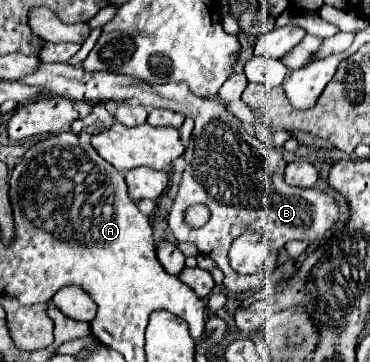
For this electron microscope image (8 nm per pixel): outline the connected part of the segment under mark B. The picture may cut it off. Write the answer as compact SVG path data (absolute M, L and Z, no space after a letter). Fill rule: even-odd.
M40 64L32 74L26 74L22 82L28 84L28 86L44 86L50 94L64 96L64 98L70 98L70 100L84 100L84 102L92 102L92 104L102 104L102 102L108 102L108 100L114 100L114 102L122 104L122 102L134 100L136 104L142 104L142 106L146 106L146 108L168 108L168 110L172 110L172 112L180 112L180 114L184 114L184 116L194 118L194 124L196 124L196 126L194 126L194 132L192 132L192 138L190 138L190 146L188 146L186 152L184 152L186 170L184 170L184 174L182 174L182 182L180 182L180 188L178 188L178 196L176 196L176 200L174 200L174 206L172 206L172 210L170 210L170 214L168 214L168 224L170 224L170 230L172 230L172 234L176 236L178 242L192 242L192 244L196 244L196 248L198 248L200 254L210 256L210 258L216 262L216 266L224 272L224 288L226 288L228 292L242 294L242 292L248 292L248 290L258 290L258 288L262 286L262 284L248 284L248 276L240 276L240 274L236 274L236 272L230 268L228 260L226 260L226 256L228 256L228 248L230 248L232 240L238 238L242 232L246 232L246 230L250 230L250 232L260 232L266 240L282 240L282 246L284 246L284 240L306 240L306 242L316 242L316 240L320 240L320 238L326 234L326 230L330 230L330 228L334 226L334 222L338 220L338 206L334 204L334 200L332 200L330 196L326 196L324 192L320 192L320 190L316 190L316 188L292 188L292 186L288 186L288 184L284 182L284 166L286 166L286 162L284 162L282 154L280 154L276 148L268 148L268 146L264 146L256 136L248 134L246 128L244 128L244 124L242 124L242 122L240 122L232 112L228 112L226 106L224 106L222 102L212 100L212 98L200 98L200 96L192 94L190 88L188 88L184 82L148 84L148 82L136 80L136 78L132 78L132 76L126 76L126 74L114 74L114 72L96 72L96 74L92 74L92 72L86 72L84 68L76 68L76 66L68 66L68 64ZM194 204L204 204L204 206L208 206L208 210L210 210L210 214L212 214L210 220L208 220L204 226L200 226L200 228L192 228L192 226L184 220L184 218L186 218L186 208L188 208L188 206L194 206Z

